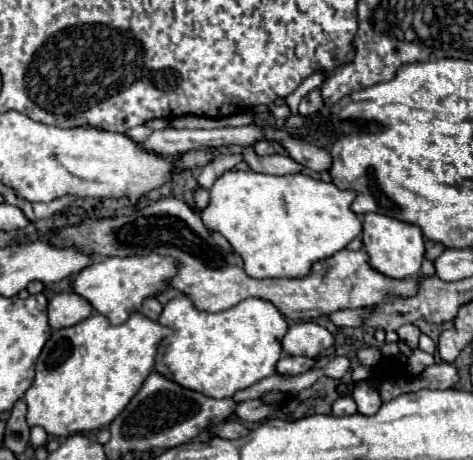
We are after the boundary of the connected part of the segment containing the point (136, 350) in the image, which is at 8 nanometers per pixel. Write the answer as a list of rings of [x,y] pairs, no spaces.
[[[94,313],[72,327],[52,331],[38,357],[34,383],[24,395],[24,401],[28,405],[28,425],[42,427],[50,437],[68,437],[74,433],[108,427],[124,411],[128,401],[138,393],[144,379],[148,377],[154,365],[158,339],[162,339],[162,335],[168,335],[168,329],[162,327],[158,321],[146,319],[142,313],[132,313],[122,325],[110,325],[104,315]]]

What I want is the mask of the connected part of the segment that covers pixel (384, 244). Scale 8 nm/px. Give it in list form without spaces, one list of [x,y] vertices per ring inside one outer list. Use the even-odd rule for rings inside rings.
[[[366,213],[362,219],[362,243],[370,257],[370,265],[382,275],[390,279],[408,279],[420,273],[424,259],[424,237],[418,227],[380,213]]]

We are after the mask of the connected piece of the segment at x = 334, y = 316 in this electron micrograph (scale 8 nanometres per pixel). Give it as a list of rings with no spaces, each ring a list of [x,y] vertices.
[[[342,309],[342,311],[334,311],[330,315],[326,315],[336,327],[360,327],[362,319],[366,317],[368,309]]]

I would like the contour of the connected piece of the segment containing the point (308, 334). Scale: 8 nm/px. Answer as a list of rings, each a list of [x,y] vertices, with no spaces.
[[[300,321],[292,325],[282,339],[282,351],[286,355],[302,355],[302,357],[316,357],[322,349],[328,349],[334,343],[334,337],[328,329]]]

